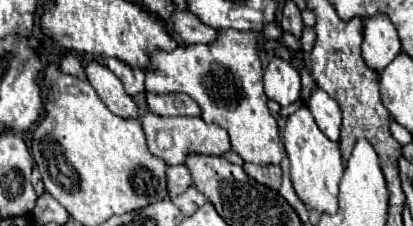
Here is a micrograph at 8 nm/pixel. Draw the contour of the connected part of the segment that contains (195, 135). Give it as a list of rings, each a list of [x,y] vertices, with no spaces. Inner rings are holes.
[[[146,112],[142,118],[142,128],[146,134],[148,150],[162,158],[166,164],[184,164],[190,154],[206,154],[206,156],[222,156],[230,150],[230,140],[226,130],[216,124],[206,124],[202,118],[190,116],[164,117],[152,112]],[[170,138],[170,140],[168,140]]]

